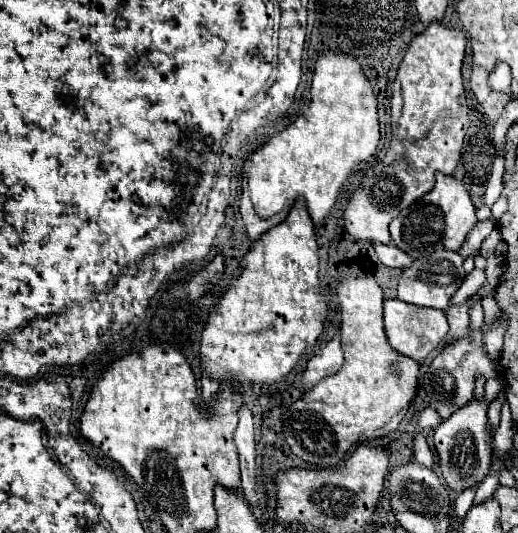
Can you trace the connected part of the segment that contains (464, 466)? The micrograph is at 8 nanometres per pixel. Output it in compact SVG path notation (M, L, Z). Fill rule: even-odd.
M494 378L486 380L484 398L472 398L468 404L464 404L460 410L456 410L448 420L444 420L434 432L434 446L440 456L442 478L456 492L466 486L474 486L474 484L482 482L484 476L490 472L490 466L492 466L492 446L490 444L492 444L492 440L488 434L486 412L488 412L490 402L498 396L500 390L502 390L500 380L494 380Z

